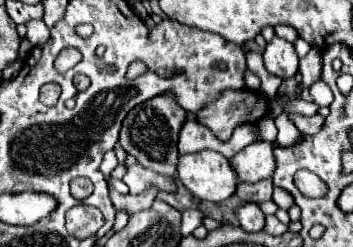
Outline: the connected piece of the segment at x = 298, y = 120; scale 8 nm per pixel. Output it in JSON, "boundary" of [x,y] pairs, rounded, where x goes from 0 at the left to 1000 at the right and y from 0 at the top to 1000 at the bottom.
{"boundary":[[[819,462],[816,474],[856,538],[873,547],[890,547],[890,538],[907,530],[918,498],[918,478],[904,462],[881,474],[864,474],[850,462]]]}

